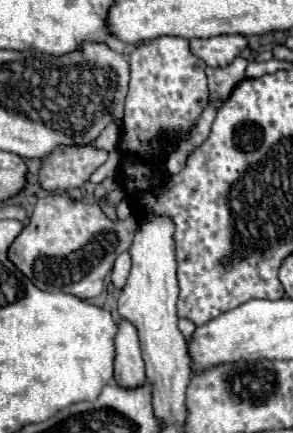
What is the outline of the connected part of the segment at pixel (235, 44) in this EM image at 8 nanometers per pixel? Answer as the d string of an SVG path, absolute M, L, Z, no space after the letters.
M213 36L213 38L195 38L189 42L191 54L199 56L207 66L227 66L247 48L247 38L235 36Z

